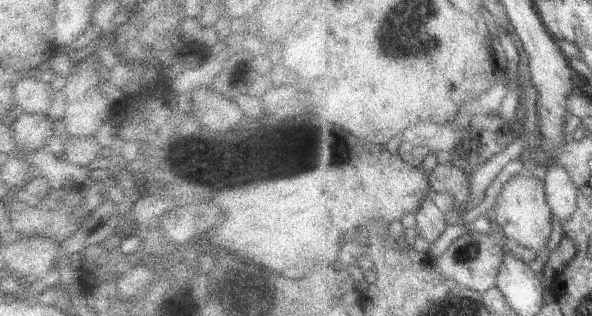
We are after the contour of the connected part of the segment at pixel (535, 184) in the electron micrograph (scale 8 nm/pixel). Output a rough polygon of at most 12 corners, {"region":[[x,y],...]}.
{"region":[[511,177],[494,204],[512,240],[543,253],[554,230],[546,182]]}

